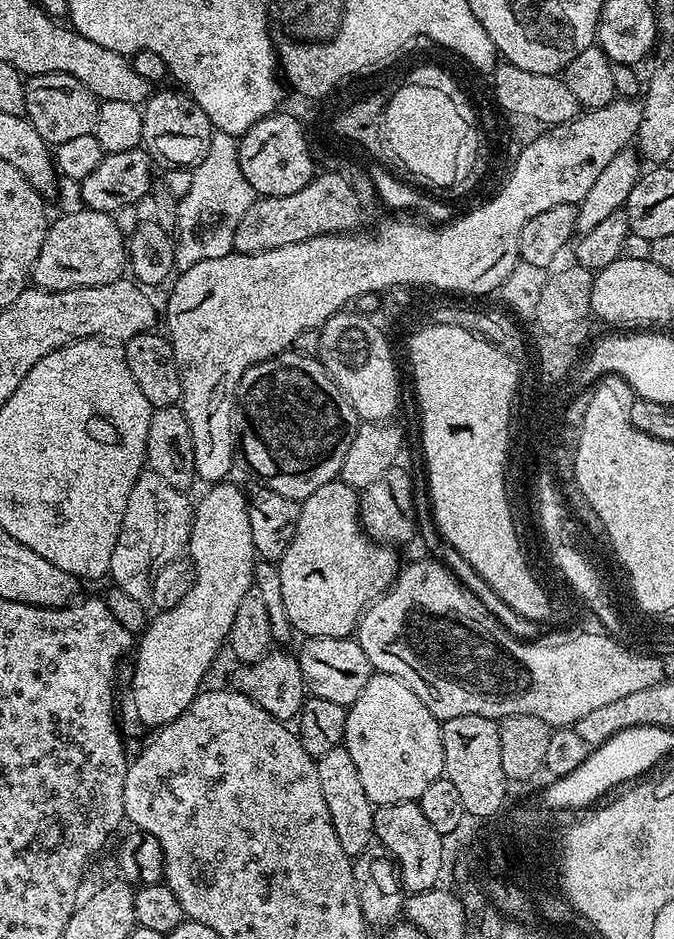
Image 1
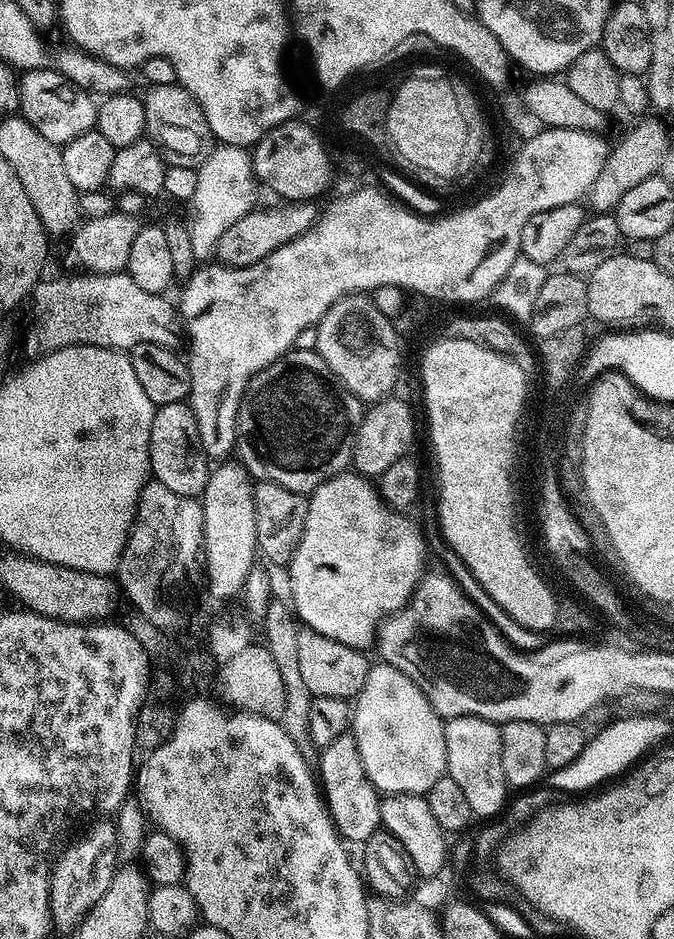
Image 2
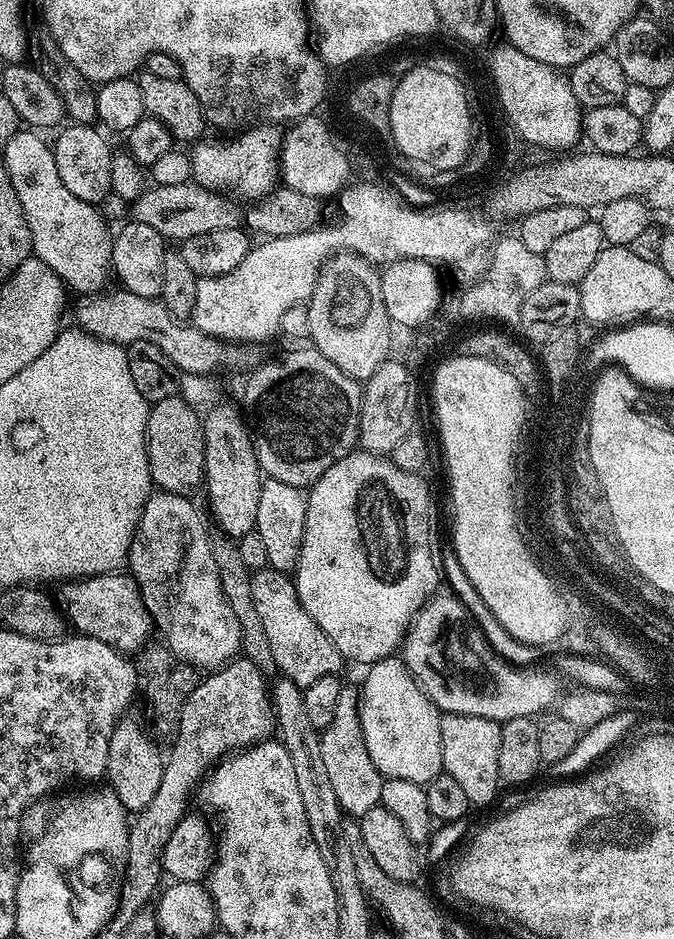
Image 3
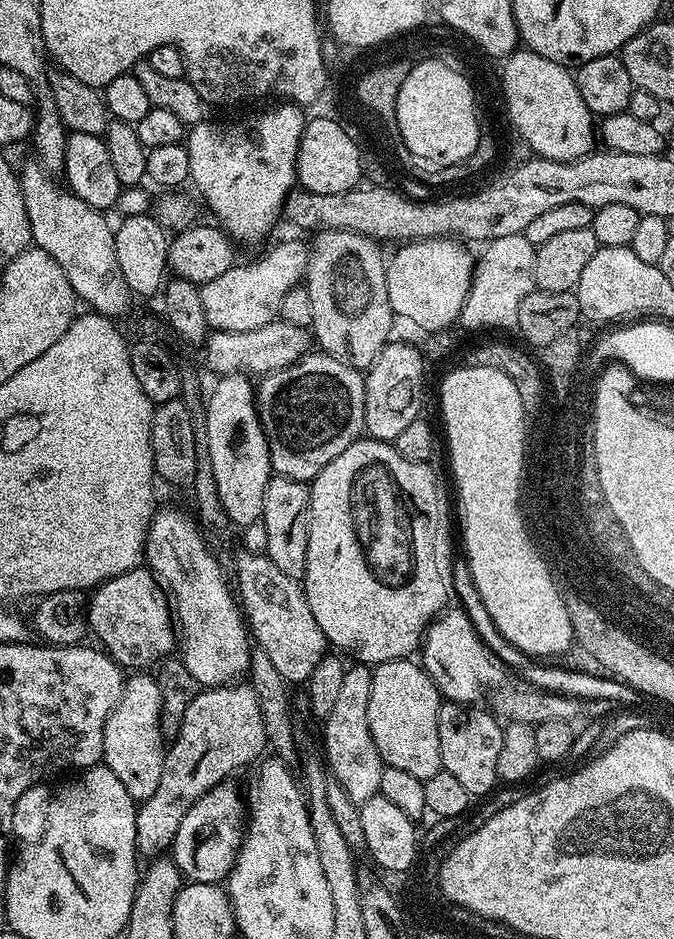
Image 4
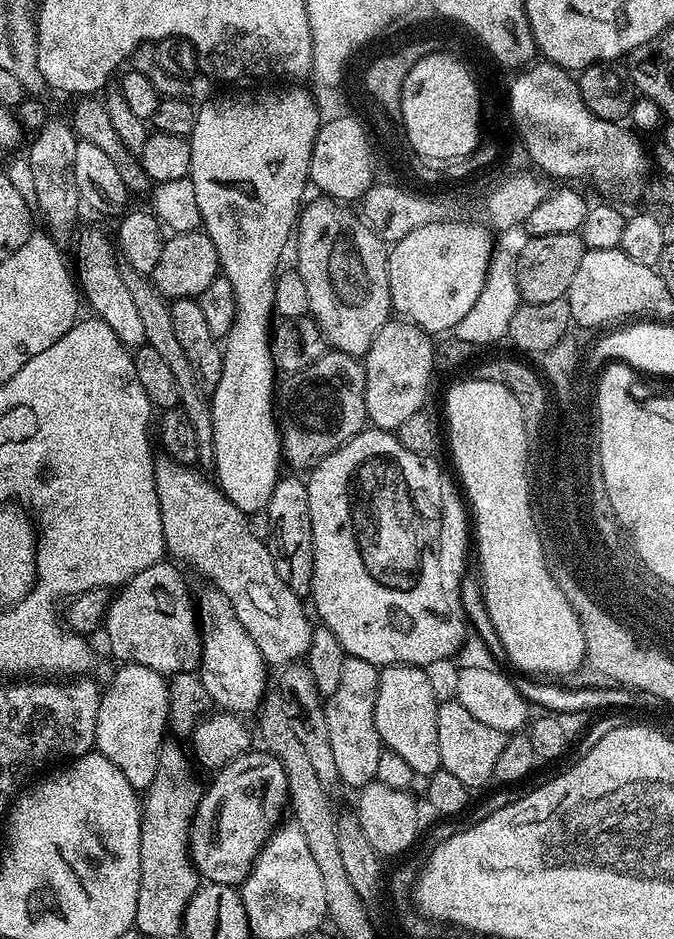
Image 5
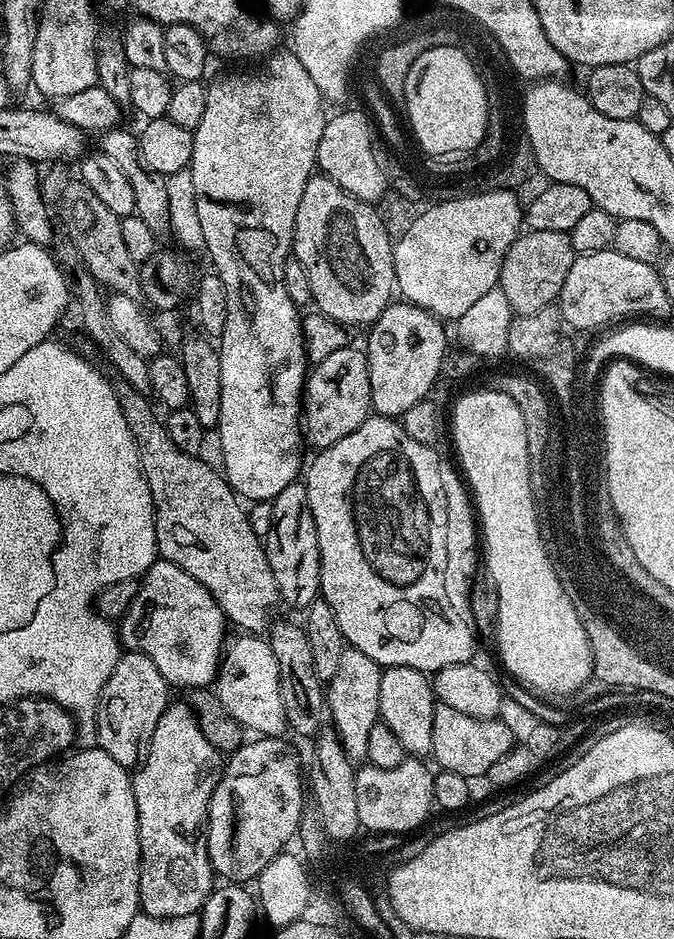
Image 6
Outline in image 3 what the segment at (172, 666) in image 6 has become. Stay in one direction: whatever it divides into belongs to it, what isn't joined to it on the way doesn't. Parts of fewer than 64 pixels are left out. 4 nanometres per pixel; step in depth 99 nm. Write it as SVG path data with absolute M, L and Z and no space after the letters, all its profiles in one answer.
M107 572L105 576L85 576L61 583L58 608L67 623L76 627L73 629L79 635L98 638L120 652L135 654L149 643L148 631L151 633L154 625L142 602L136 581L131 575L120 575Z

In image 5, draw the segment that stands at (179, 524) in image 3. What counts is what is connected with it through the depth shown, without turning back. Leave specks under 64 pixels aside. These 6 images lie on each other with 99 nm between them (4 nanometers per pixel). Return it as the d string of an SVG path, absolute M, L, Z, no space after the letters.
M211 586L205 588L205 592L198 596L198 620L207 629L202 640L202 659L198 669L200 681L206 686L213 705L233 714L255 713L263 704L265 695L270 688L270 685L268 685L269 665L266 663L263 654L258 650L258 646L254 646L254 638L250 638L250 634L242 626L242 622L238 622L232 604L217 588Z

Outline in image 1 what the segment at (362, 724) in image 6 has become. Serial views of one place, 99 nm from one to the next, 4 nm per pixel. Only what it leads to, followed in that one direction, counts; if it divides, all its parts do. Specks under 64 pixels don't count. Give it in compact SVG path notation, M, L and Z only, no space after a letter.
M344 747L330 750L330 754L316 760L318 782L322 782L322 798L326 798L326 810L330 810L330 822L334 826L334 834L338 834L338 842L342 842L342 850L346 850L349 858L355 858L362 852L369 851L374 837L374 805L366 798L366 789L362 787L362 778L358 778L358 766L354 766L354 758L350 758Z

